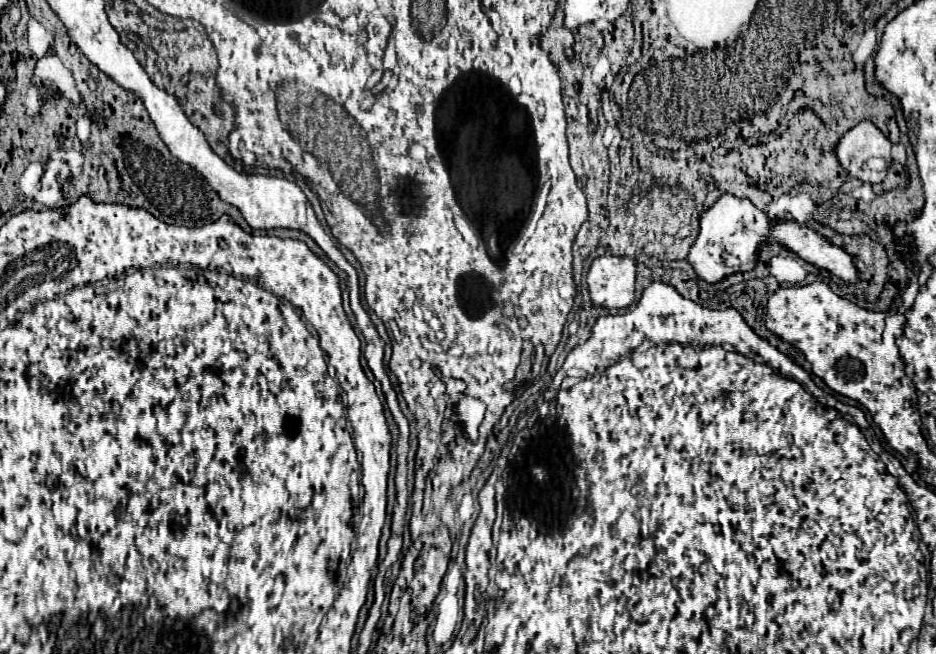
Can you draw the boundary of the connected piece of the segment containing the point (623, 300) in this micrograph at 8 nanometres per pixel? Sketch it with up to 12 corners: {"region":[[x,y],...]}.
{"region":[[603,255],[587,273],[595,307],[635,301],[635,261]]}

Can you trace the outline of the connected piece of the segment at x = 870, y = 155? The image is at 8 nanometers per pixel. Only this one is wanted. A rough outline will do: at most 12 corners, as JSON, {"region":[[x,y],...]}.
{"region":[[871,121],[839,141],[851,177],[881,183],[891,141]]}

